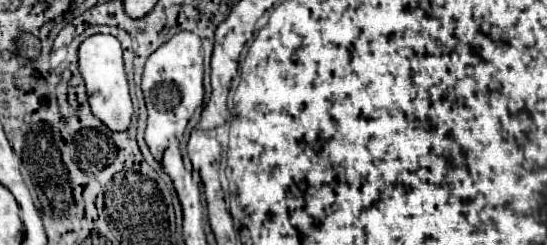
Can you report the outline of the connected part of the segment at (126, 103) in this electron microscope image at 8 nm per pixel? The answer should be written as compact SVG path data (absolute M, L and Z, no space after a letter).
M92 35L78 51L80 73L86 81L86 91L90 97L92 113L112 131L126 131L132 119L132 99L128 93L128 81L122 61L122 47L114 35Z

